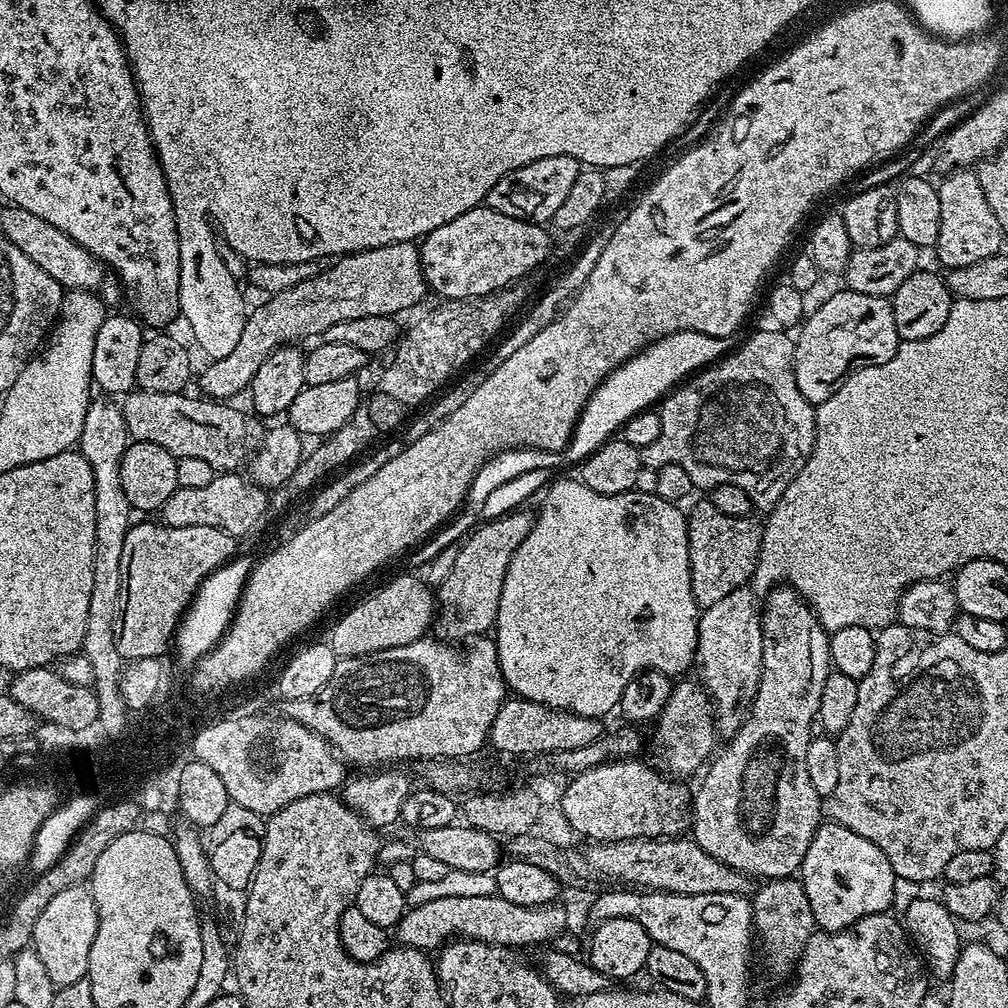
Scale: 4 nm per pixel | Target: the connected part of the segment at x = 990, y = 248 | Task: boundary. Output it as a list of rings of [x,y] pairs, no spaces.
[[[952,170],[944,181],[939,181],[938,202],[942,202],[942,227],[938,230],[938,242],[934,255],[944,263],[945,269],[958,266],[971,266],[973,262],[982,262],[982,258],[990,258],[1001,251],[1006,229],[994,218],[994,210],[990,210],[990,202],[986,202],[986,194],[982,194],[982,186],[978,182],[975,171]]]

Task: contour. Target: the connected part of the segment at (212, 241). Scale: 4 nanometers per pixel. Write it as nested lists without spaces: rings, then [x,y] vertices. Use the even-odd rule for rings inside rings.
[[[178,227],[178,254],[180,316],[188,323],[197,346],[208,355],[209,361],[226,358],[226,354],[231,354],[234,346],[238,346],[247,320],[248,305],[240,293],[240,284],[226,268],[221,249],[216,249],[216,236],[208,228]]]

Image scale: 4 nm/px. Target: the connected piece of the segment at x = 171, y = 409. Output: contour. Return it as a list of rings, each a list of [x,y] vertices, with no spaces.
[[[129,392],[122,400],[129,437],[133,441],[154,442],[154,446],[162,446],[162,450],[177,460],[203,458],[220,474],[243,469],[240,467],[243,464],[245,467],[264,443],[266,428],[262,426],[263,421],[247,409],[231,408],[231,403],[188,395],[184,392]]]

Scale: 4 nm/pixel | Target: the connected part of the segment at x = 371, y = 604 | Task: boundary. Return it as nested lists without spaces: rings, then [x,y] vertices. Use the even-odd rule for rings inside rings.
[[[415,575],[400,576],[356,604],[332,628],[330,643],[337,657],[361,656],[367,652],[406,646],[421,639],[434,620],[434,592]]]

